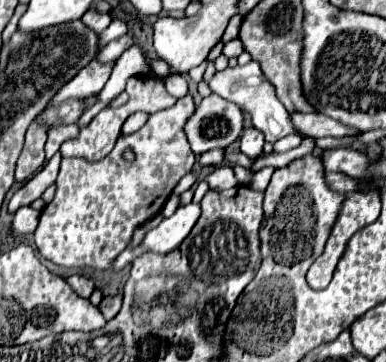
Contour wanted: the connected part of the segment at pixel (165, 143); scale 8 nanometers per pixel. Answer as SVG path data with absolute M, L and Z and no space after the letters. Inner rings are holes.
M190 94L180 98L174 106L160 110L148 118L148 122L130 136L120 136L114 150L102 158L100 162L88 162L84 158L62 158L60 174L56 178L56 194L40 214L40 224L34 232L38 252L64 268L94 268L94 270L110 270L116 256L129 245L134 230L154 218L168 196L172 194L178 180L192 170L196 156L190 150L190 144L184 134L184 122L194 114L194 100ZM126 148L134 150L134 160L124 160Z

